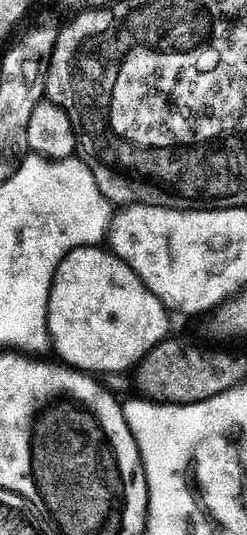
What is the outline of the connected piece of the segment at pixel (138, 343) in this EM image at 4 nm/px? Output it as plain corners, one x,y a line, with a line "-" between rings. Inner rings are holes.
98,245
92,247
73,248
60,264
56,267
55,276
52,279
52,285
49,289
48,297
48,333
51,335
51,345
54,354
59,354
64,364
74,367
83,373
99,373
95,371
127,371
130,372
140,359
146,357
154,347
168,338
167,331
167,315
168,308
156,297
151,290
141,281
141,277
137,277
137,273
133,273
133,269
129,269
129,265
125,261
121,261
106,246

